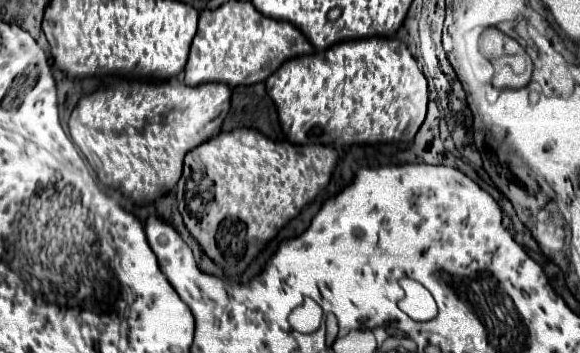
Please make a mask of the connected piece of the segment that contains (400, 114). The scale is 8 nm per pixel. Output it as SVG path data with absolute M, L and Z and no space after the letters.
M382 36L346 40L330 46L328 50L290 58L266 80L266 90L278 108L288 140L294 144L410 142L420 130L428 106L428 84L408 46L398 38Z

